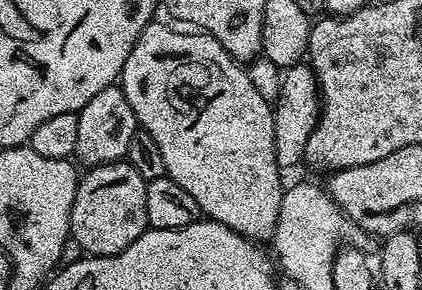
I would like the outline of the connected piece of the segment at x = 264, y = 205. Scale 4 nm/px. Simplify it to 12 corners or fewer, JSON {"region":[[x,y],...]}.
{"region":[[151,22],[120,87],[166,175],[252,241],[274,109],[201,30]]}

